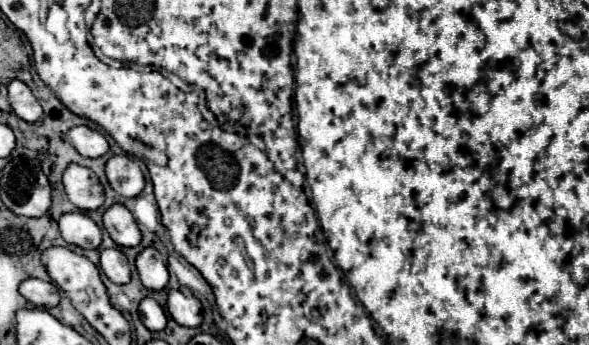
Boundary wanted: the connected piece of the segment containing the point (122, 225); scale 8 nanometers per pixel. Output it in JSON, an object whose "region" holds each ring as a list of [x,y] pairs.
{"region":[[[116,203],[110,209],[106,209],[106,213],[102,215],[102,221],[116,245],[136,247],[140,243],[140,239],[142,239],[140,229],[138,229],[132,213],[124,205]]]}

